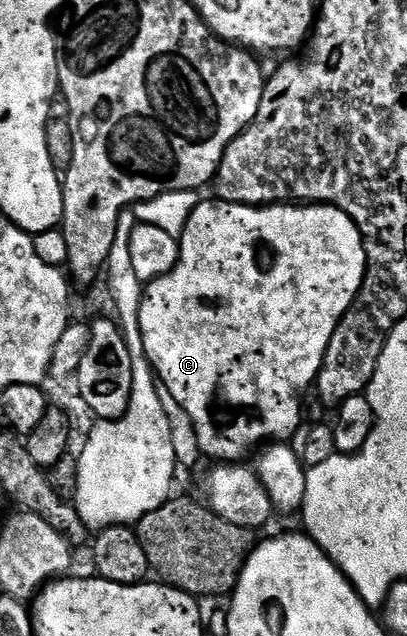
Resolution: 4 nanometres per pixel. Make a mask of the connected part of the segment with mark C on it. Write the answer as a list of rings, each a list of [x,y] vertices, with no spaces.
[[[219,199],[201,200],[198,207],[194,207],[194,211],[190,215],[190,219],[186,223],[184,232],[179,234],[180,257],[176,261],[176,265],[166,275],[162,275],[158,279],[147,282],[143,286],[143,297],[140,307],[140,327],[142,339],[145,343],[145,351],[148,356],[149,363],[155,370],[155,376],[158,378],[159,384],[165,385],[170,391],[170,395],[174,395],[174,399],[178,399],[178,403],[182,403],[182,411],[186,411],[186,415],[191,419],[192,426],[196,432],[198,439],[198,447],[201,454],[205,458],[213,457],[211,460],[216,463],[240,463],[245,460],[244,456],[255,450],[261,443],[284,443],[296,433],[296,428],[300,425],[300,396],[303,395],[304,389],[311,390],[313,388],[316,377],[320,373],[320,368],[324,362],[326,355],[326,347],[330,347],[330,339],[334,335],[334,331],[338,327],[338,323],[346,315],[346,311],[354,303],[354,299],[360,294],[360,288],[364,282],[364,276],[368,270],[368,260],[366,259],[366,247],[362,235],[358,231],[358,227],[354,223],[354,219],[350,219],[350,215],[346,215],[338,207],[333,205],[321,205],[319,203],[277,203],[275,205],[239,205],[238,203],[230,203]]]

